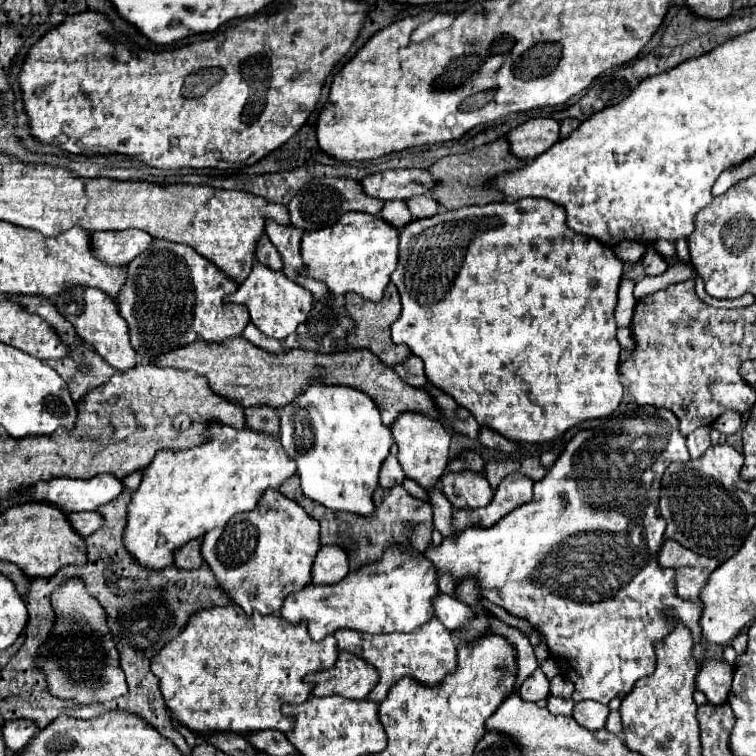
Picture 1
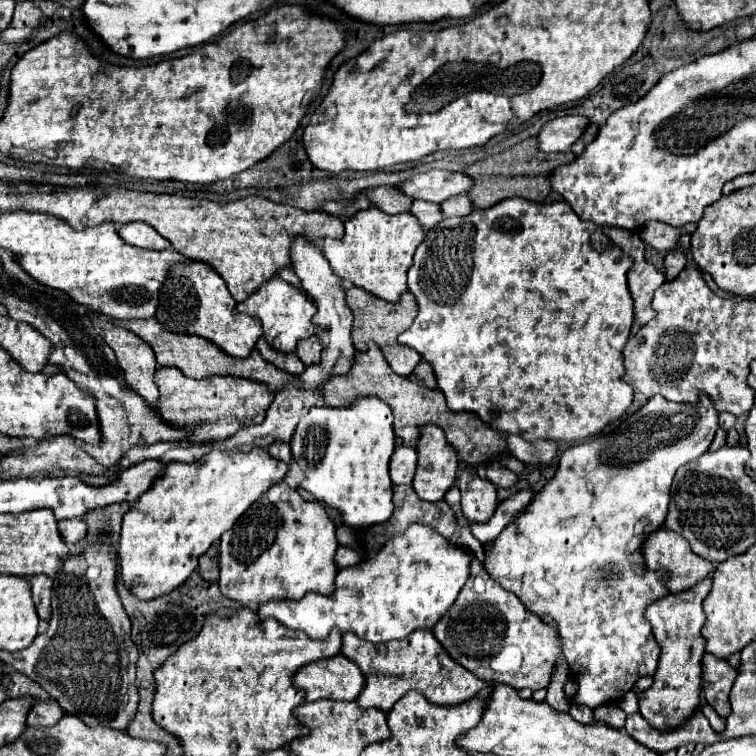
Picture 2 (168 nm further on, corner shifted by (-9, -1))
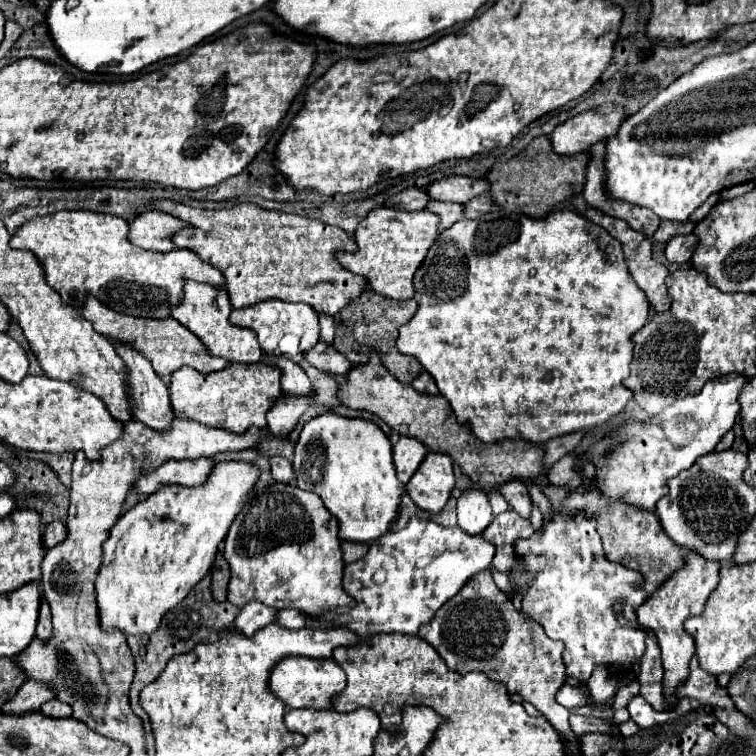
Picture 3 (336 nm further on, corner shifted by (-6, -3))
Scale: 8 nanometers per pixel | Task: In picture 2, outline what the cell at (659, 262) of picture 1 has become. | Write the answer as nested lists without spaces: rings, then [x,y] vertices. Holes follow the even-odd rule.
[[[671,249],[667,255],[665,255],[665,273],[667,273],[667,279],[673,279],[675,275],[679,275],[679,271],[685,267],[685,253],[681,249]]]

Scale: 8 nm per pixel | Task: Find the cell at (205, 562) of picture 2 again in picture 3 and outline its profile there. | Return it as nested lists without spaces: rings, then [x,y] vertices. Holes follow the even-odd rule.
[[[218,551],[218,557],[214,561],[212,567],[212,597],[216,601],[226,601],[226,585],[228,585],[228,563],[222,555],[222,551]]]

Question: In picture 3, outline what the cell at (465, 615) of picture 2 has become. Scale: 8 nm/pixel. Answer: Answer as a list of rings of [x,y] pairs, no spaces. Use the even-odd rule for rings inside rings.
[[[488,571],[476,573],[476,577],[472,577],[466,587],[440,609],[440,613],[436,613],[430,625],[420,627],[418,635],[440,653],[448,663],[448,669],[460,675],[484,671],[490,679],[504,681],[508,693],[518,693],[524,701],[530,701],[564,735],[570,747],[576,745],[576,735],[568,725],[570,711],[556,705],[554,699],[566,681],[562,659],[564,643],[552,641],[540,623],[518,613],[512,599],[498,589]]]

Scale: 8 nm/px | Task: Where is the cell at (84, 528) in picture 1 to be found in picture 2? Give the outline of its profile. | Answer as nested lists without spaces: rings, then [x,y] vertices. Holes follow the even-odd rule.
[[[75,517],[75,519],[65,519],[65,521],[57,521],[59,525],[59,535],[65,543],[77,543],[87,535],[87,525],[83,519]]]

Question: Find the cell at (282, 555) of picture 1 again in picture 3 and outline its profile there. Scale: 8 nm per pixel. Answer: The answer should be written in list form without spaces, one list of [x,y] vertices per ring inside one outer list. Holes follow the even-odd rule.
[[[272,483],[256,491],[236,515],[224,543],[224,557],[230,565],[228,601],[236,607],[260,601],[274,609],[290,607],[318,617],[322,609],[352,605],[342,589],[344,561],[336,519],[316,493],[288,483]]]

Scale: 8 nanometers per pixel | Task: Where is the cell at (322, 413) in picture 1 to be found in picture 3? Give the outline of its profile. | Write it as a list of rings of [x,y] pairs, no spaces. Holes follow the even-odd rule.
[[[324,413],[306,421],[300,431],[300,439],[294,447],[292,465],[298,487],[316,493],[324,501],[326,509],[338,519],[338,535],[342,541],[370,543],[388,533],[390,525],[398,519],[400,495],[404,491],[404,485],[396,481],[396,471],[392,463],[392,443],[374,421],[362,417],[342,417],[336,413]]]

